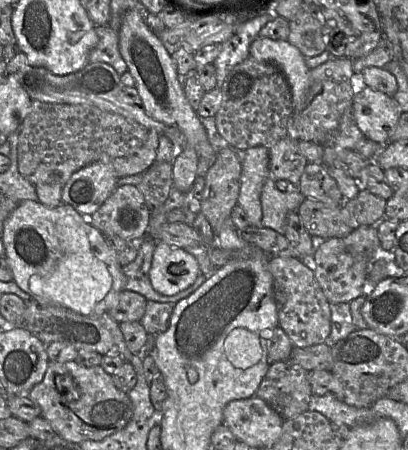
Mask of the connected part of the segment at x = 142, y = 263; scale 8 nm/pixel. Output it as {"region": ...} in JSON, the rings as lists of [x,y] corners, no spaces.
{"region":[[[144,237],[135,259],[122,267],[125,276],[124,290],[139,293],[148,301],[177,303],[197,290],[205,282],[207,276],[200,272],[190,287],[172,296],[165,296],[155,291],[149,279],[149,270],[157,242],[149,237]]]}

